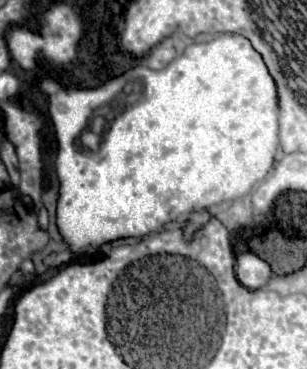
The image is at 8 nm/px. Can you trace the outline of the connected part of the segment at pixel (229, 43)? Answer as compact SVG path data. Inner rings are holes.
M223 34L223 36L215 38L213 42L191 44L191 46L185 48L185 52L179 58L175 58L163 70L151 70L147 66L135 66L129 72L125 72L117 78L111 78L109 82L105 82L97 88L67 88L59 80L47 76L47 78L41 80L41 90L47 94L47 100L49 100L49 116L51 116L57 146L59 146L57 148L57 160L55 160L55 172L57 172L57 178L59 178L57 228L59 228L59 234L63 236L65 244L69 246L69 250L73 254L87 254L89 250L97 250L103 244L115 242L115 240L121 240L121 238L143 238L143 236L163 228L165 224L169 224L171 216L173 216L173 220L177 220L183 214L189 214L189 212L195 212L195 210L205 210L205 208L209 208L213 204L219 204L219 202L225 202L225 200L243 198L251 192L251 188L257 182L261 182L269 174L269 170L273 168L273 162L275 162L275 152L277 152L277 144L279 144L275 82L269 76L267 66L263 64L261 56L253 50L251 42L243 36L237 36L237 34ZM97 118L105 120L105 128L107 128L107 120L109 120L109 128L101 134L101 142L99 142L97 150L91 150L91 148L83 146L81 134Z

